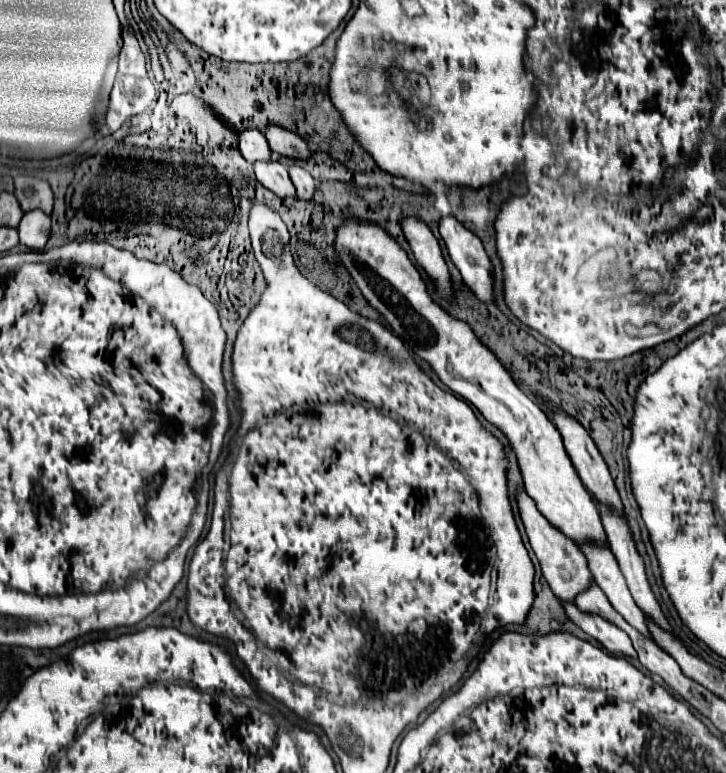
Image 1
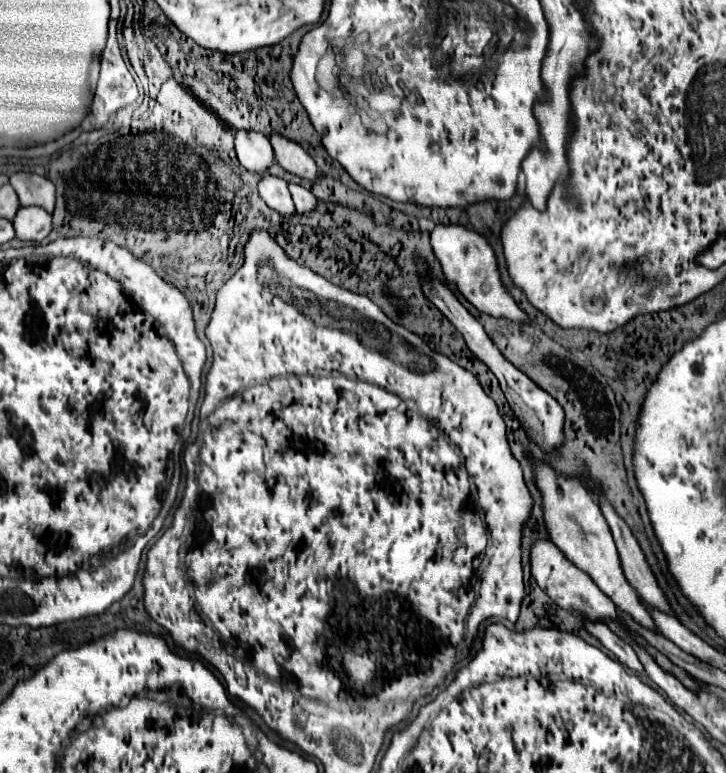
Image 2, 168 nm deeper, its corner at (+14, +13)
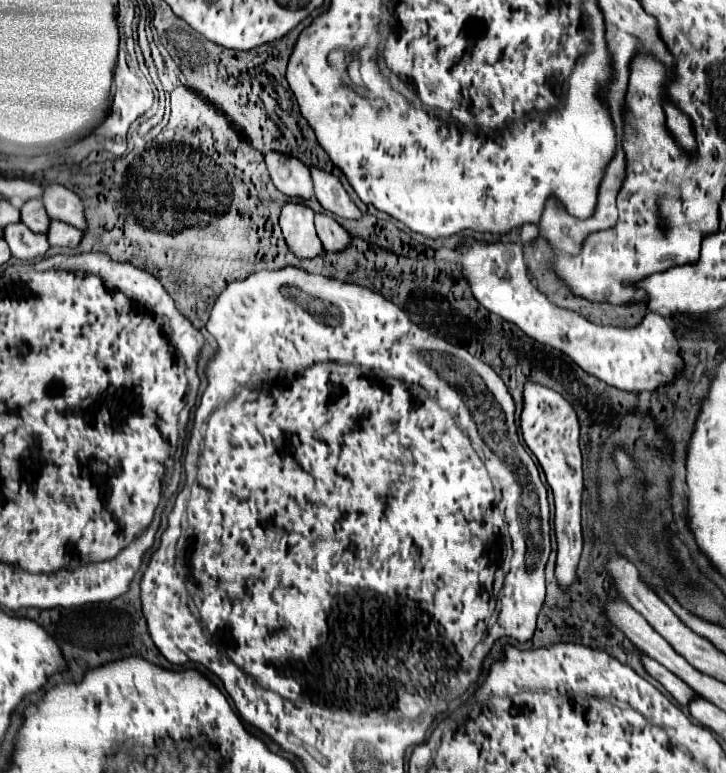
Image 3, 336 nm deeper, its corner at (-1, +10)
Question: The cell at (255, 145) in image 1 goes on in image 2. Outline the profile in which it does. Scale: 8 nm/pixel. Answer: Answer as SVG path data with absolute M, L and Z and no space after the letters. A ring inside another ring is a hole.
M236 131L236 155L240 165L252 173L266 173L276 161L268 137L256 131Z

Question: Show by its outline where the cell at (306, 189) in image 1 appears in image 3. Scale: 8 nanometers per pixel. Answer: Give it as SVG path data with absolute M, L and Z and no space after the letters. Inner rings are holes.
M315 214L315 228L317 228L319 240L323 242L325 250L329 250L329 252L345 248L351 240L349 232L327 214Z

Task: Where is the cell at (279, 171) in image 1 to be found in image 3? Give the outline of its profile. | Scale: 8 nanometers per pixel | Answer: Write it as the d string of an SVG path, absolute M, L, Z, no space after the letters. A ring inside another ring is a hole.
M287 202L279 218L283 236L299 258L315 258L321 254L323 244L313 226L313 210L303 202Z

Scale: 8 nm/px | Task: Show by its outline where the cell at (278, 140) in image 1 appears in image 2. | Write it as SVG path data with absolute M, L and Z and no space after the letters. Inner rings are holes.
M270 135L270 143L276 153L276 161L290 171L292 175L298 175L300 179L306 179L310 183L316 183L320 179L320 171L314 163L314 159L294 141L288 141L282 135Z

